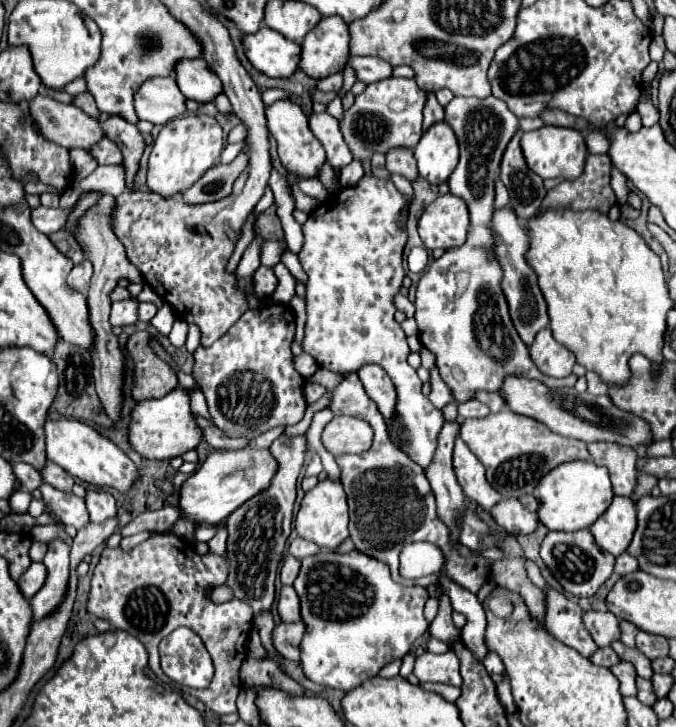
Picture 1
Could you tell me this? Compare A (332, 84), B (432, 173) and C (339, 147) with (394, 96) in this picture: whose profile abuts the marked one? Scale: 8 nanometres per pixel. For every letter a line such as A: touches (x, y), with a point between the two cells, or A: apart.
A: apart
B: touches (419, 139)
C: touches (345, 141)

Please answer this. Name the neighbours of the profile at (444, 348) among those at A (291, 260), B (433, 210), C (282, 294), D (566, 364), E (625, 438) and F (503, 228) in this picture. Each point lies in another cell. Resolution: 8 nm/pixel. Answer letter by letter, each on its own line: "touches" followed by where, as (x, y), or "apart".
A: apart
B: touches (468, 219)
C: apart
D: touches (543, 371)
E: touches (534, 379)
F: touches (501, 283)

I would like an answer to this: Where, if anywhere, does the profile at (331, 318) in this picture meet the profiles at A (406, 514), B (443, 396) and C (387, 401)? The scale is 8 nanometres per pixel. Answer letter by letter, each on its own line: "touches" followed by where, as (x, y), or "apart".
A: touches (402, 450)
B: touches (432, 404)
C: touches (390, 379)

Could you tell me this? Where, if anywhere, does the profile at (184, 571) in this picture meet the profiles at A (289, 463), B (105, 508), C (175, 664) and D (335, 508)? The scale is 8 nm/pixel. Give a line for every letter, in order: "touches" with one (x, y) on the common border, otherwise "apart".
A: touches (248, 603)
B: apart
C: touches (206, 651)
D: apart

